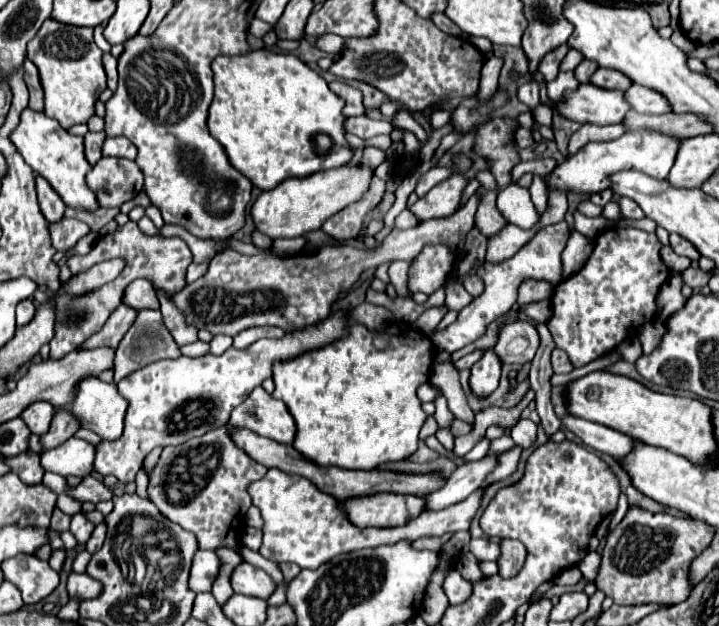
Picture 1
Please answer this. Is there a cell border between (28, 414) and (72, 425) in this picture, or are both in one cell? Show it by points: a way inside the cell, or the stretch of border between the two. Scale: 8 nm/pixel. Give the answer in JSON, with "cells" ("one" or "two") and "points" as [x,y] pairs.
{"cells":"two","points":[[40,435],[45,434],[49,430],[52,418],[55,416],[55,414]]}

